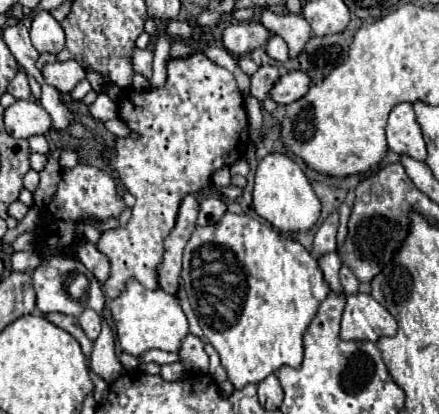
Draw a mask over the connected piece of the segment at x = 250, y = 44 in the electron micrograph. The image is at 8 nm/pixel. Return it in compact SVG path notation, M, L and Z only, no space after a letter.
M247 21L235 27L227 27L223 31L223 45L231 55L243 57L245 53L251 55L255 49L263 47L271 39L271 35L273 33L263 23Z

